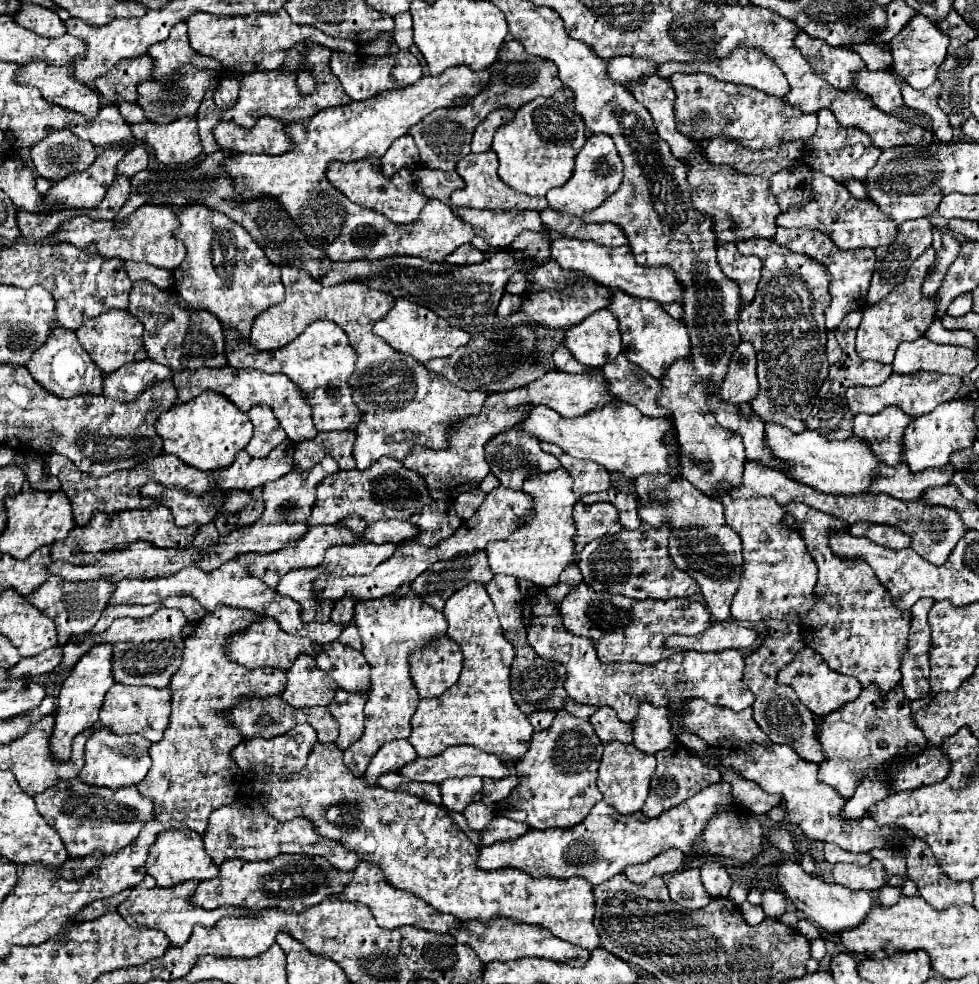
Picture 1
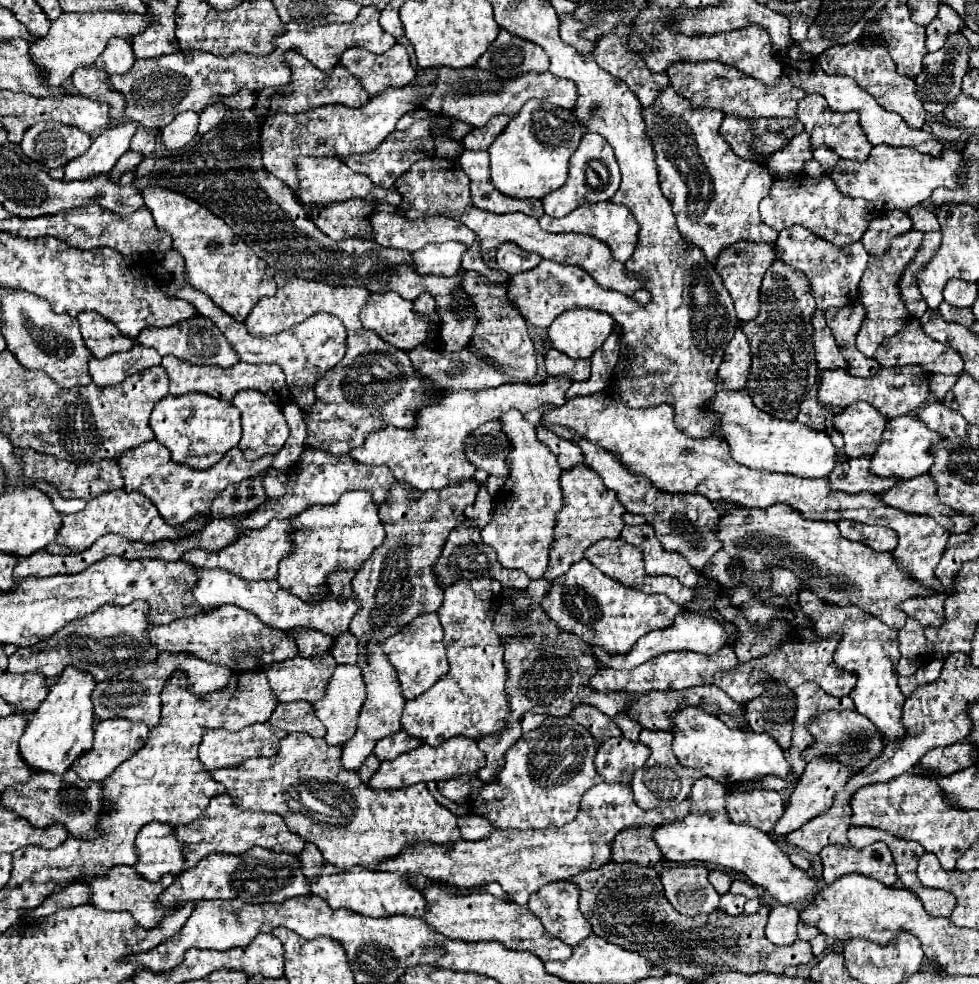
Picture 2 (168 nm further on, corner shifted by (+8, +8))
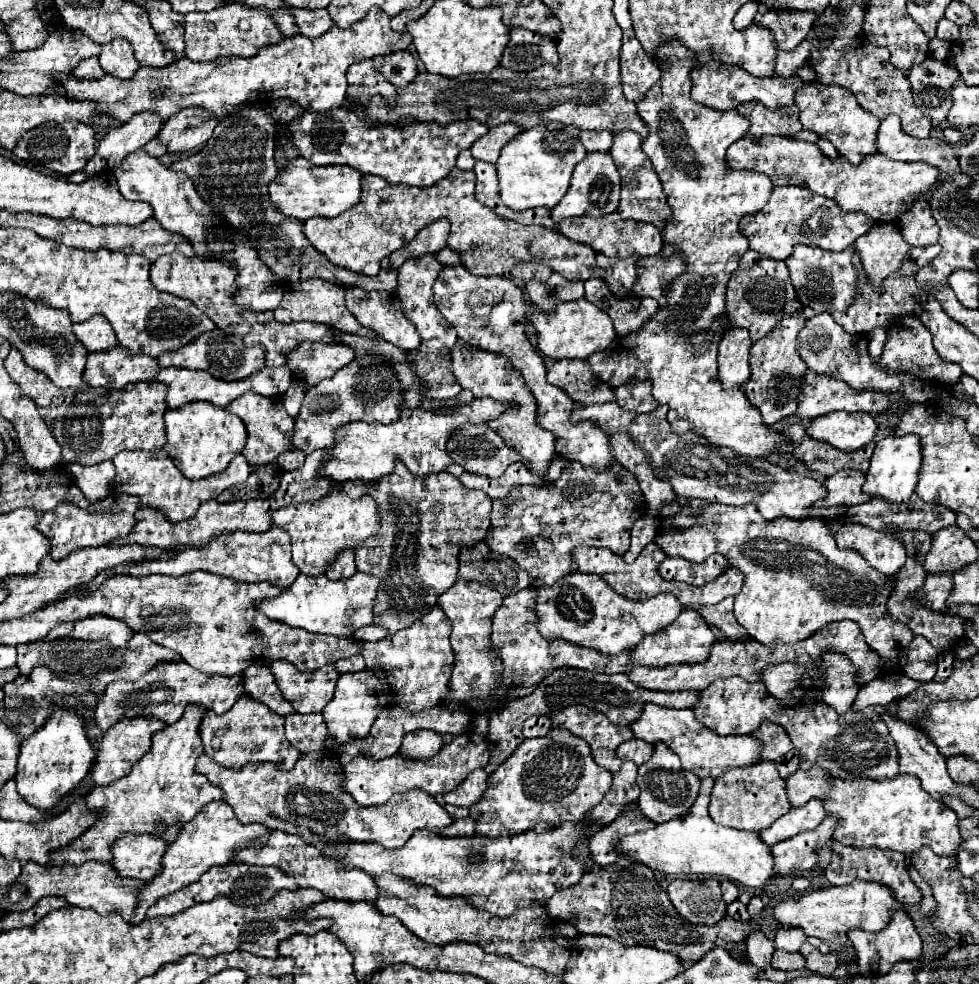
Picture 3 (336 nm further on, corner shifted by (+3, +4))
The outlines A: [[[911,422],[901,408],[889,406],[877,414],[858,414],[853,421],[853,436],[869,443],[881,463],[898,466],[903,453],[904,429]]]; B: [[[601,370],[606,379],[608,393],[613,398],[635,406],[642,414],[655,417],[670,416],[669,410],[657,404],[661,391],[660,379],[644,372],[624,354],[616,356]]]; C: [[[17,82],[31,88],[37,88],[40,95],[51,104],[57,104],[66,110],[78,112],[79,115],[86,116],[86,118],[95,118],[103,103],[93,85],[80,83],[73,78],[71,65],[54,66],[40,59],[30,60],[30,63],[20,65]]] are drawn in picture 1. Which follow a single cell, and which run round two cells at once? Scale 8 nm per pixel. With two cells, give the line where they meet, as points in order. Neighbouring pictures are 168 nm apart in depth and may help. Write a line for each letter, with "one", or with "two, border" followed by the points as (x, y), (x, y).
A: one
B: one
C: one

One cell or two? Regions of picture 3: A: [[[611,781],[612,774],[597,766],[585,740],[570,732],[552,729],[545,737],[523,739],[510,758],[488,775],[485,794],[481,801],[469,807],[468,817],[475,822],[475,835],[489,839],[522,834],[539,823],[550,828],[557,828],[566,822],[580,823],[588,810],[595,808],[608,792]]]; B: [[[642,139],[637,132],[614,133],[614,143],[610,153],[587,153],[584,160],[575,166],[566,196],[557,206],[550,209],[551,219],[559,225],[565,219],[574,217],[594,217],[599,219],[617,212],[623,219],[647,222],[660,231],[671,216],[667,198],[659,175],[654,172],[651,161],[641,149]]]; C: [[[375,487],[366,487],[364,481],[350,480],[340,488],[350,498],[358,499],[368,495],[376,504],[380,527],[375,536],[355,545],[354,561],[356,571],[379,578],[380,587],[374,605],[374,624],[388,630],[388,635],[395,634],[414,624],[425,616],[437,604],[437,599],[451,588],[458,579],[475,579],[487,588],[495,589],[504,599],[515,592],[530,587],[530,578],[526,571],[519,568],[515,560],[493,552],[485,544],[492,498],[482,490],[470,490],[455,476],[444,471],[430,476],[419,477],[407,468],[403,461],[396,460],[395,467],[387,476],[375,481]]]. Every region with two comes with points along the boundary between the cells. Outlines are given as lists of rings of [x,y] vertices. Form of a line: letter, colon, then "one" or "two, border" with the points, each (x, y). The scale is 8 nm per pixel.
A: one
B: two, border (610, 153), (610, 158), (619, 174), (620, 192), (616, 211)
C: two, border (483, 541), (476, 543), (472, 547), (465, 548), (459, 554), (458, 578)

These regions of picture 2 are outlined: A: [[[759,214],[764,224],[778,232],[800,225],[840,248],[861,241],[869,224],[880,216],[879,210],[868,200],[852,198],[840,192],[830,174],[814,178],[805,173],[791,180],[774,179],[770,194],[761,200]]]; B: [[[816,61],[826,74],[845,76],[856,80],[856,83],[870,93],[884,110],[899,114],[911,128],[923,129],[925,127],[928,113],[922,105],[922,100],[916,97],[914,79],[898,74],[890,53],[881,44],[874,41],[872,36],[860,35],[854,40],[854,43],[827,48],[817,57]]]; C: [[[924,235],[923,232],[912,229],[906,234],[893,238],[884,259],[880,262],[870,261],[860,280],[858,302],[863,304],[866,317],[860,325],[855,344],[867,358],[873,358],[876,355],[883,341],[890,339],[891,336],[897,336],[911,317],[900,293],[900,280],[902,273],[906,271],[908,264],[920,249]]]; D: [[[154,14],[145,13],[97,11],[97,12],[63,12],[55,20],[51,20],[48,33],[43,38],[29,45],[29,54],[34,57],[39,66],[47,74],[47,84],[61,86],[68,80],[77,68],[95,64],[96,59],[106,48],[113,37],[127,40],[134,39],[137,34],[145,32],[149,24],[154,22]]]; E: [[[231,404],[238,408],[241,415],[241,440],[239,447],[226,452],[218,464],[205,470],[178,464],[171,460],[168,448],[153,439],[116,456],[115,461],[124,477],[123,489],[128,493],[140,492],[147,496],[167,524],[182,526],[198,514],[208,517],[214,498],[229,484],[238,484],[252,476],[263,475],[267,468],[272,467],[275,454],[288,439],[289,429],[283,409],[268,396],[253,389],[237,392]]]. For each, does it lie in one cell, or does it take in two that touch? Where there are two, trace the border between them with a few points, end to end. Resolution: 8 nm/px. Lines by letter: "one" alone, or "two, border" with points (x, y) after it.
A: one
B: one
C: one
D: one
E: two, border (239, 447), (247, 459), (255, 459), (265, 453), (272, 453), (274, 455)

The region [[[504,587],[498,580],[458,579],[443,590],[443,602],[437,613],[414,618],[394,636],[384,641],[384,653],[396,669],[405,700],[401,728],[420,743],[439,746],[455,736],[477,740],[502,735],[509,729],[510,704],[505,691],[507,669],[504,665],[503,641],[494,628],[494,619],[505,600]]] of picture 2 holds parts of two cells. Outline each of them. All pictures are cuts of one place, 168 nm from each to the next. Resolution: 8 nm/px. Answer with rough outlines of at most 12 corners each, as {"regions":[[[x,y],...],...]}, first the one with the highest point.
{"regions":[[[458,579],[437,610],[449,672],[402,731],[439,746],[502,735],[511,713],[496,579]],[[438,615],[384,641],[405,700],[449,672]]]}

